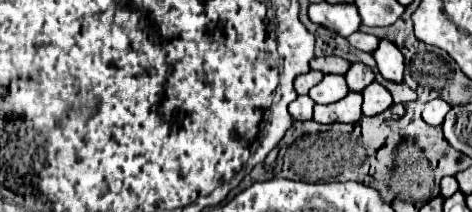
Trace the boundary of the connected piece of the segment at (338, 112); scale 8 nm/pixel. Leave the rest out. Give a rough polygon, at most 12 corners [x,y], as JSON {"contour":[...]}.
{"contour":[[348,92],[334,104],[316,104],[314,120],[356,122],[362,94]]}

